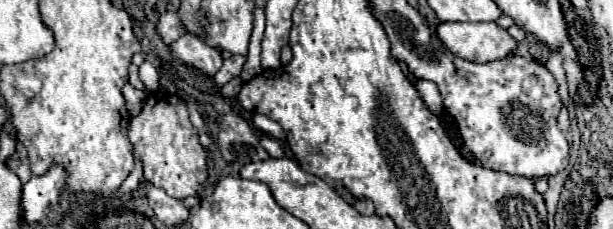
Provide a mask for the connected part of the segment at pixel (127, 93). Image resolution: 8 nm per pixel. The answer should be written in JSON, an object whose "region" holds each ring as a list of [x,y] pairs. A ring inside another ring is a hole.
{"region":[[[126,84],[124,88],[122,88],[122,94],[124,94],[124,98],[126,98],[126,106],[130,108],[130,114],[132,116],[138,116],[140,114],[140,108],[142,108],[142,104],[144,104],[144,100],[146,100],[146,92],[144,90],[138,90],[138,88],[134,88],[132,84]]]}

